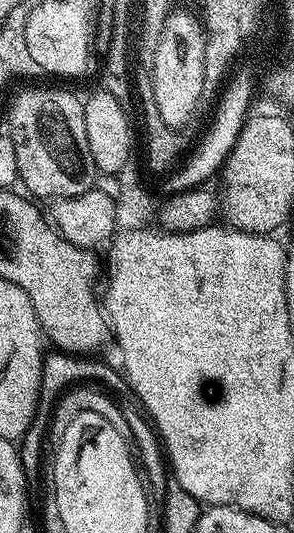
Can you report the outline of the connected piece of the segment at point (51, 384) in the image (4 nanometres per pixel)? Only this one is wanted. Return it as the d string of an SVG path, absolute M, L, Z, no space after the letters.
M57 350L51 351L42 361L42 381L40 382L40 394L38 395L38 408L34 411L34 417L30 423L30 429L27 430L26 435L20 441L20 455L22 457L22 469L26 471L27 481L34 482L38 476L38 467L42 464L42 439L46 436L46 428L48 432L48 425L52 420L52 409L57 405L60 397L71 391L75 386L97 386L102 390L111 390L110 388L127 387L126 377L117 367L109 368L102 360L94 360L98 358L87 358L82 354L71 354L69 352L59 352Z

